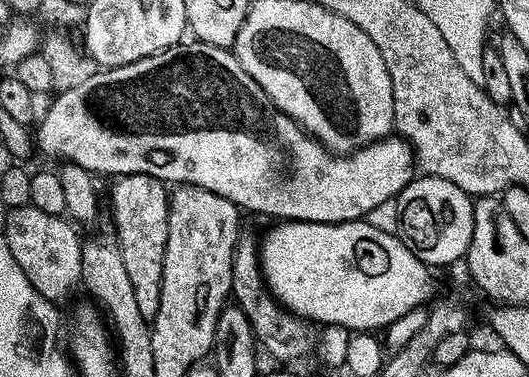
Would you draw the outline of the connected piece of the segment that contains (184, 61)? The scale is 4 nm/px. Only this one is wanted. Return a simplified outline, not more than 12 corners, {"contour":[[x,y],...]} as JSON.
{"contour":[[182,41],[58,93],[36,149],[294,222],[415,177],[334,154],[232,49]]}

